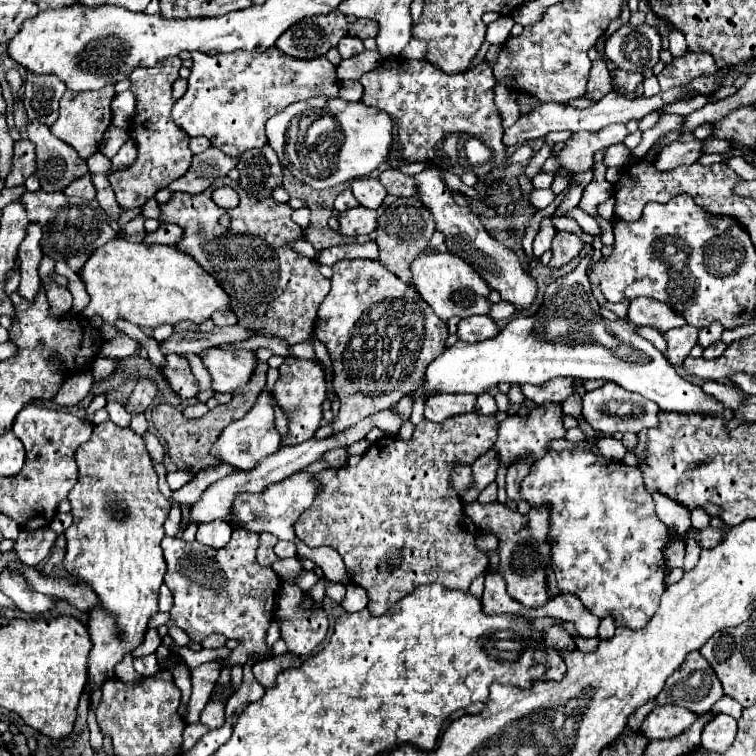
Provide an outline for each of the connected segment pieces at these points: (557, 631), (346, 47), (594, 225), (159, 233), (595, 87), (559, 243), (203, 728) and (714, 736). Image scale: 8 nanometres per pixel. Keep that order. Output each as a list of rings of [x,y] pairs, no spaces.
[[[550,626],[544,632],[544,644],[546,648],[556,648],[560,654],[564,650],[574,650],[574,640],[568,636],[568,632],[562,626]]]
[[[348,36],[348,38],[342,38],[342,40],[340,40],[338,52],[340,52],[340,58],[346,60],[346,58],[352,58],[352,56],[364,52],[364,44],[362,44],[362,40]]]
[[[572,208],[572,210],[564,212],[564,216],[576,220],[576,222],[580,224],[580,228],[582,228],[586,234],[590,234],[590,236],[600,236],[600,234],[602,234],[602,226],[600,226],[590,214],[586,214],[582,208]]]
[[[160,224],[160,228],[152,234],[146,234],[142,244],[166,244],[176,246],[176,242],[182,238],[182,230],[174,224]]]
[[[600,54],[600,58],[592,64],[590,80],[588,80],[584,98],[598,102],[598,100],[600,100],[604,94],[608,94],[608,92],[610,92],[610,74],[608,74],[608,66],[606,66],[604,54]]]
[[[556,232],[554,242],[552,242],[552,260],[550,260],[550,268],[558,270],[564,264],[568,264],[572,258],[576,258],[580,254],[580,250],[584,248],[584,242],[578,234],[574,232]]]
[[[186,724],[184,742],[182,742],[182,752],[190,750],[206,732],[208,732],[208,726],[206,726],[206,724]]]
[[[716,714],[702,732],[702,746],[712,752],[724,752],[736,738],[736,720],[726,714]]]

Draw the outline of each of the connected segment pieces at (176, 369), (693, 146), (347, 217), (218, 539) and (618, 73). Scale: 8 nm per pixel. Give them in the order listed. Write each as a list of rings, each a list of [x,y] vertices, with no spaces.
[[[166,354],[166,366],[162,368],[162,374],[166,376],[170,388],[180,398],[196,398],[200,392],[200,386],[194,384],[194,376],[190,372],[188,362],[178,354]]]
[[[690,140],[690,142],[672,142],[668,144],[656,158],[656,168],[672,170],[676,166],[690,166],[702,156],[702,140]]]
[[[364,206],[350,208],[338,216],[338,232],[342,236],[360,236],[370,234],[376,228],[376,210]]]
[[[214,520],[198,526],[196,540],[210,548],[224,548],[230,542],[230,534],[232,534],[232,526],[226,520]]]
[[[616,68],[616,70],[614,70],[612,86],[614,86],[614,90],[618,90],[620,94],[632,94],[634,88],[636,88],[636,84],[640,84],[642,80],[644,80],[644,78],[642,78],[642,74],[638,74],[638,72],[624,72],[624,70]]]

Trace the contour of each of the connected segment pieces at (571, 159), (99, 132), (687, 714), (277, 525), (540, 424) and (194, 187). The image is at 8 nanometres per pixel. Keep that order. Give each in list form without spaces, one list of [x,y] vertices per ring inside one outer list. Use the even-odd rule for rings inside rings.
[[[618,124],[618,126],[606,126],[598,132],[578,132],[572,134],[568,142],[564,142],[564,148],[558,152],[558,162],[560,168],[578,174],[578,172],[588,172],[592,170],[594,164],[594,154],[598,150],[604,150],[612,144],[624,142],[628,136],[628,128]]]
[[[114,84],[104,86],[102,90],[94,92],[70,92],[66,90],[62,100],[60,100],[60,118],[56,124],[50,128],[56,138],[62,142],[70,144],[82,159],[87,159],[98,150],[104,132],[108,130],[112,122],[112,112],[110,112],[110,102],[114,98]]]
[[[658,706],[642,722],[640,730],[648,740],[664,740],[682,734],[698,716],[680,706]]]
[[[298,472],[274,486],[268,486],[264,492],[260,494],[238,494],[236,500],[234,500],[234,506],[232,506],[232,514],[236,514],[242,522],[242,528],[244,530],[250,530],[250,532],[270,532],[274,536],[278,536],[280,540],[296,540],[294,536],[294,522],[298,520],[298,516],[308,508],[312,506],[316,494],[320,490],[320,482],[308,474],[308,472]]]
[[[542,404],[540,408],[530,410],[528,418],[520,418],[518,414],[508,416],[498,428],[498,440],[494,446],[500,452],[500,462],[510,466],[516,458],[524,456],[524,450],[530,452],[534,456],[534,460],[538,460],[546,452],[548,442],[552,442],[556,438],[564,438],[564,434],[566,434],[566,430],[562,426],[562,408],[558,404]]]
[[[210,146],[206,152],[196,154],[192,160],[190,170],[170,182],[170,190],[172,192],[190,192],[190,194],[200,194],[204,192],[216,178],[226,176],[232,168],[236,168],[238,158],[230,158],[226,154],[222,154],[222,150]]]

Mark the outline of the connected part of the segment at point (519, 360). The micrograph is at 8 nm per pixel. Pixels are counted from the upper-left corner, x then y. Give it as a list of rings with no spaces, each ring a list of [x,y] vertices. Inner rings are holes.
[[[576,268],[572,274],[558,278],[556,282],[552,282],[546,292],[544,292],[544,306],[538,310],[538,314],[534,316],[518,316],[512,318],[508,322],[508,326],[502,328],[502,332],[496,338],[484,340],[484,342],[462,342],[458,340],[454,346],[446,348],[426,370],[426,382],[424,386],[420,386],[414,394],[416,394],[416,402],[414,402],[414,410],[412,410],[412,424],[418,426],[418,422],[424,420],[422,412],[424,412],[424,400],[420,396],[420,392],[424,390],[436,390],[436,392],[450,392],[450,394],[458,394],[458,392],[472,392],[472,394],[480,394],[490,386],[498,386],[500,382],[508,382],[508,384],[544,384],[556,376],[570,376],[570,378],[580,378],[580,380],[592,380],[592,378],[602,378],[602,380],[610,380],[616,382],[618,386],[622,386],[624,390],[630,392],[638,392],[644,398],[656,402],[662,410],[678,410],[678,412],[700,412],[700,414],[710,414],[710,416],[718,416],[724,412],[724,406],[720,402],[716,402],[712,396],[704,394],[700,386],[690,384],[688,380],[684,380],[682,376],[676,374],[674,366],[670,362],[666,362],[664,354],[658,352],[654,348],[652,342],[644,340],[638,332],[638,326],[634,326],[634,322],[626,320],[616,320],[610,322],[606,318],[600,316],[598,312],[598,302],[592,296],[590,290],[590,280],[586,276],[586,268]],[[604,330],[608,332],[612,338],[626,338],[626,360],[622,356],[616,354],[616,350],[610,346],[600,344],[600,340],[596,338],[596,332]]]

